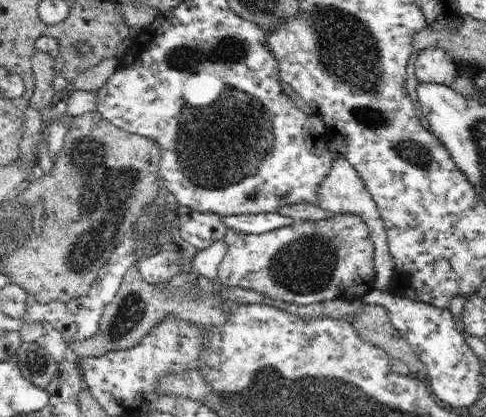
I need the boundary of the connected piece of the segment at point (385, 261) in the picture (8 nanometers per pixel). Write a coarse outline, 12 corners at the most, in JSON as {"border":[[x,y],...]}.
{"border":[[345,158],[332,163],[316,205],[361,216],[374,244],[375,287],[387,290],[393,256],[375,201]]}

